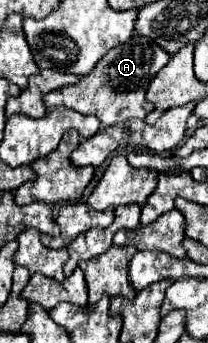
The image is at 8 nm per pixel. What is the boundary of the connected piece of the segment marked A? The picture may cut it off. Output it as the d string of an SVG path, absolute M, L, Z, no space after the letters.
M135 33L127 43L121 43L113 47L113 51L107 51L89 75L81 77L69 87L47 93L43 97L45 105L47 109L65 105L83 115L95 115L103 125L115 125L127 119L145 119L145 115L153 111L153 105L145 99L145 91L153 81L153 75L165 67L169 57L171 55L165 49L157 47L157 43Z

